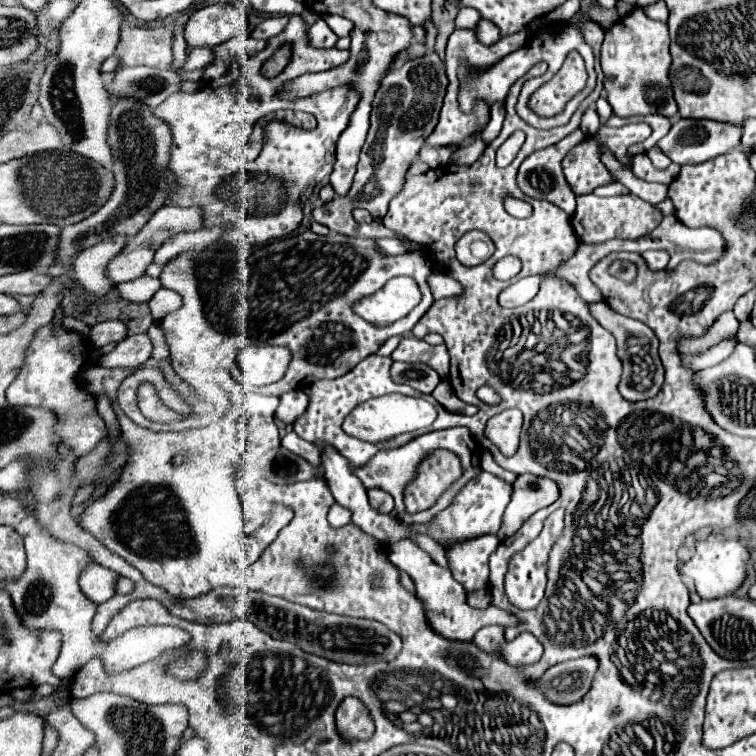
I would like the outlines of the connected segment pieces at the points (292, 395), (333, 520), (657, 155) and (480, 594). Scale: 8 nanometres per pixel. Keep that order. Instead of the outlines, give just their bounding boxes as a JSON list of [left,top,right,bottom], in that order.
[[274,390,308,424],[328,504,352,528],[647,146,670,168],[468,590,490,608]]

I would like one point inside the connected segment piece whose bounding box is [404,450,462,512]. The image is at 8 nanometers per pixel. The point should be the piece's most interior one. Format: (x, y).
(421, 493)

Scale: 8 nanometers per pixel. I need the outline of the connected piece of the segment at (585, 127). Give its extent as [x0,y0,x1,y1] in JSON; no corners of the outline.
[580,108,600,136]

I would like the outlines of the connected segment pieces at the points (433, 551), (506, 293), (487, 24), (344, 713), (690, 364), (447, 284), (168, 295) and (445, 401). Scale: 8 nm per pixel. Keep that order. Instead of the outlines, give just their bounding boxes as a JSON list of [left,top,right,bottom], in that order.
[[414,536,448,568],[498,276,542,308],[474,20,500,44],[336,698,374,738],[682,336,738,372],[428,274,460,298],[148,288,180,320],[432,382,478,414]]

